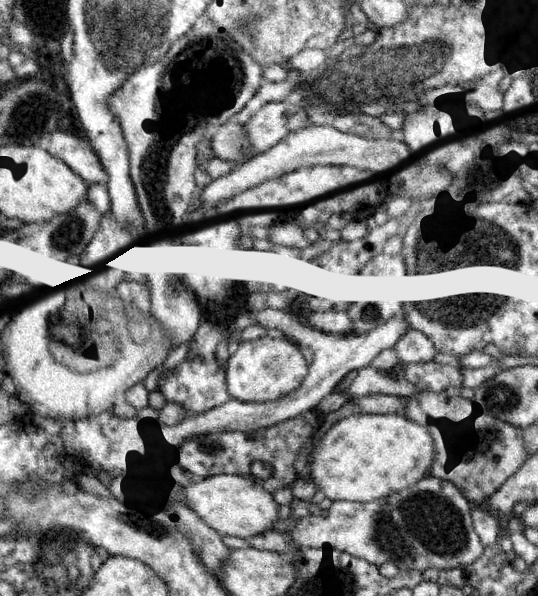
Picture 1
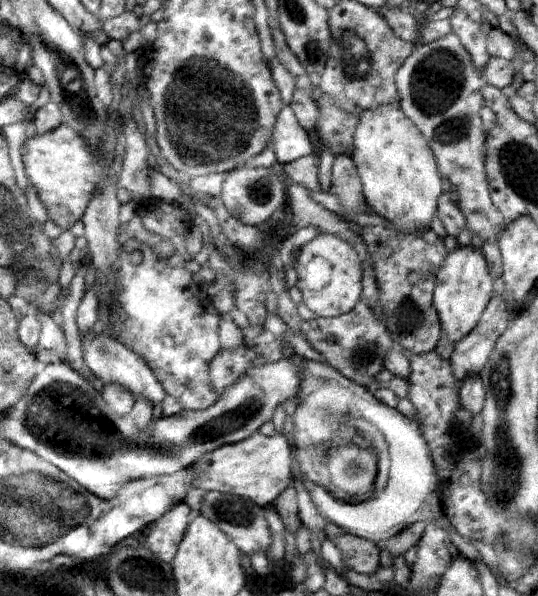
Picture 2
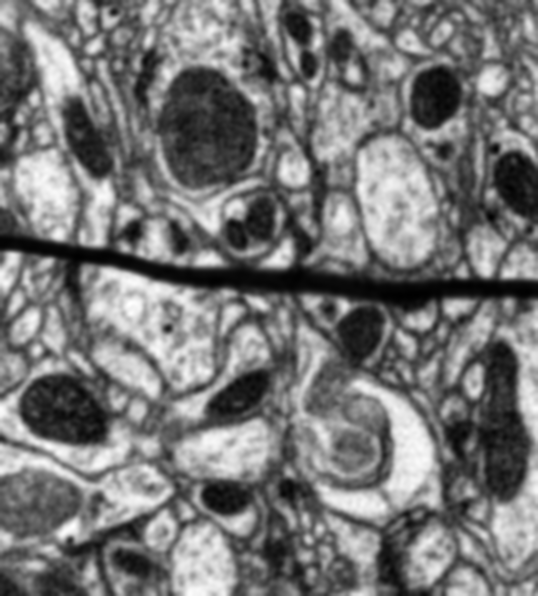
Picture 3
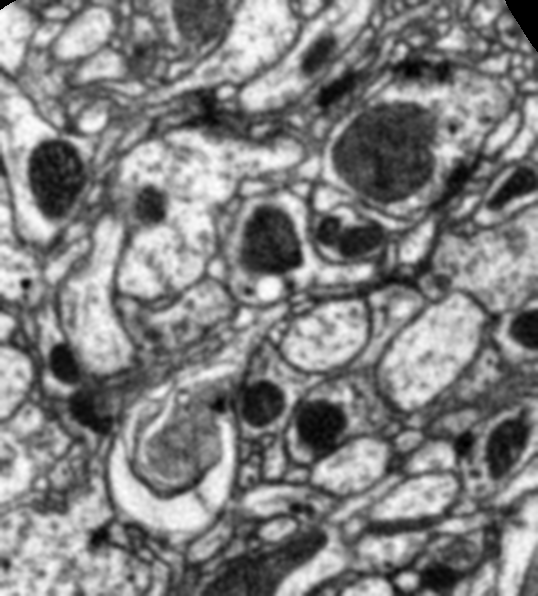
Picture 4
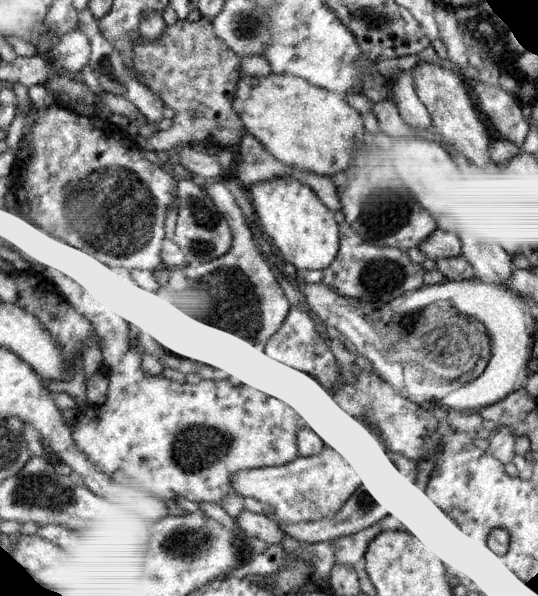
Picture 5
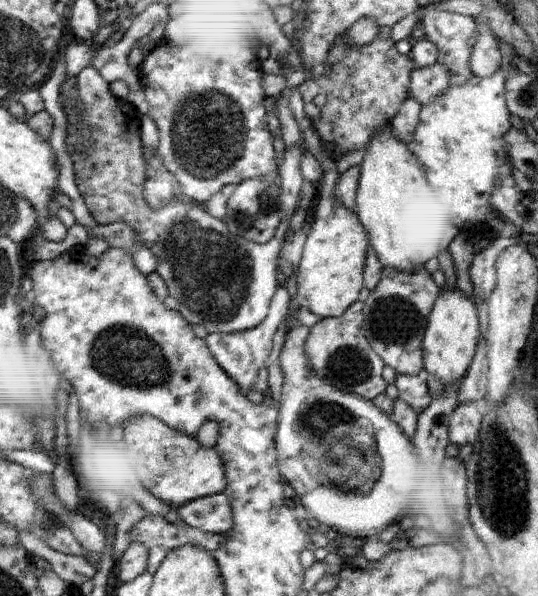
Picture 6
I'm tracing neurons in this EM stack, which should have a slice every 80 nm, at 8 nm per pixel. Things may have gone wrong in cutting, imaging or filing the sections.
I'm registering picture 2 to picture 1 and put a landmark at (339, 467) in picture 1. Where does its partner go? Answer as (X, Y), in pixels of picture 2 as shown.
(410, 187)

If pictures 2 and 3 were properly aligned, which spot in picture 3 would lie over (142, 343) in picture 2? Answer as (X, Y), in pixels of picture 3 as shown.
(144, 322)

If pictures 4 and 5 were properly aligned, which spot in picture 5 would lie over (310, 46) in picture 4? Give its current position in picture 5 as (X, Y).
(5, 327)

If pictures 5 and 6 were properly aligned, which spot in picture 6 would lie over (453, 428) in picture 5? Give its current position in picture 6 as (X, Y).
(293, 522)

